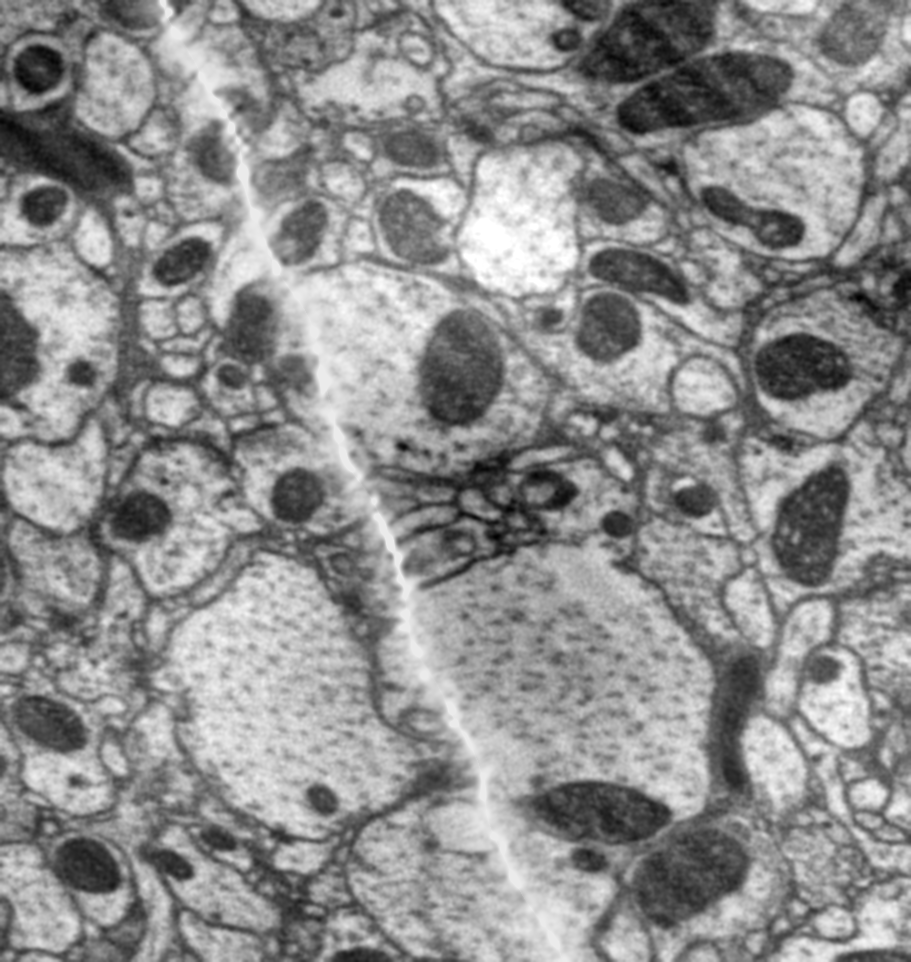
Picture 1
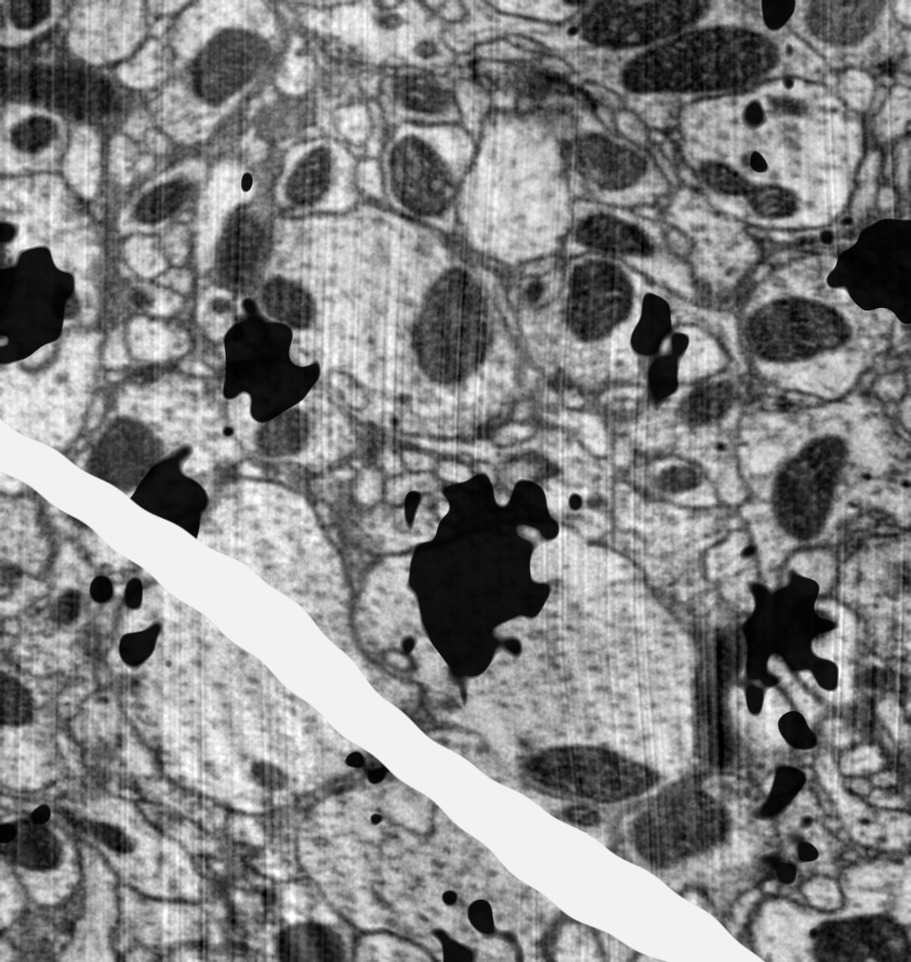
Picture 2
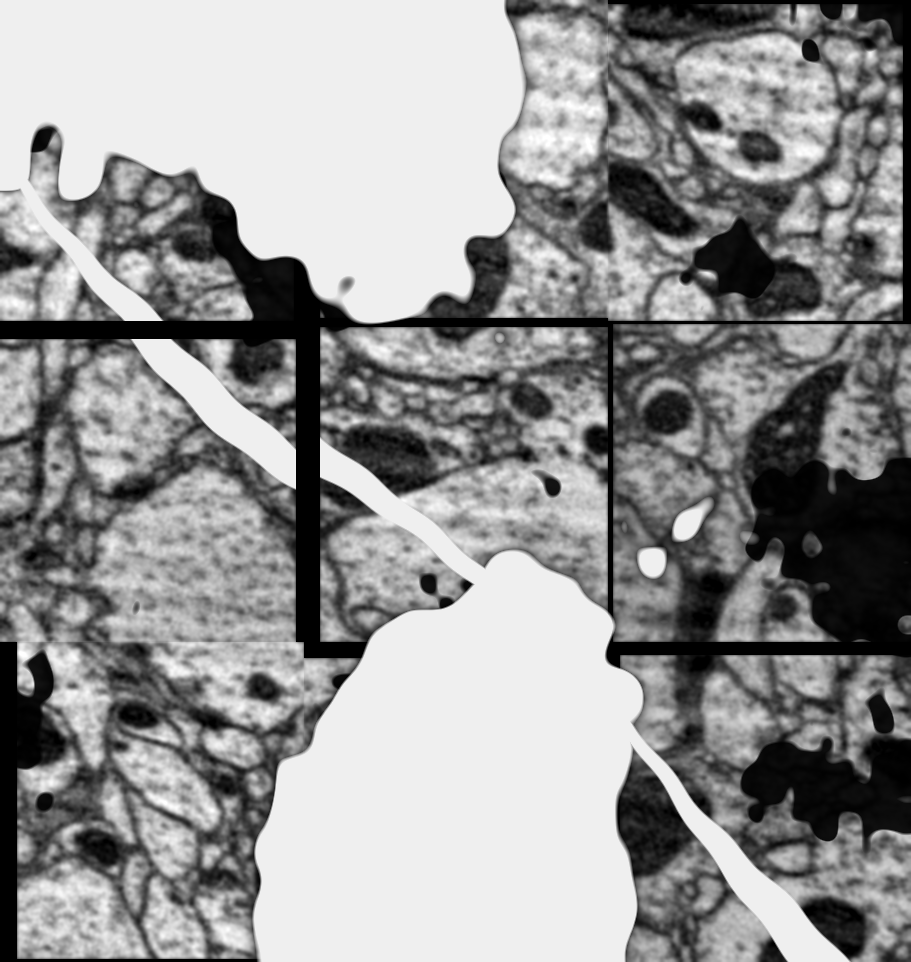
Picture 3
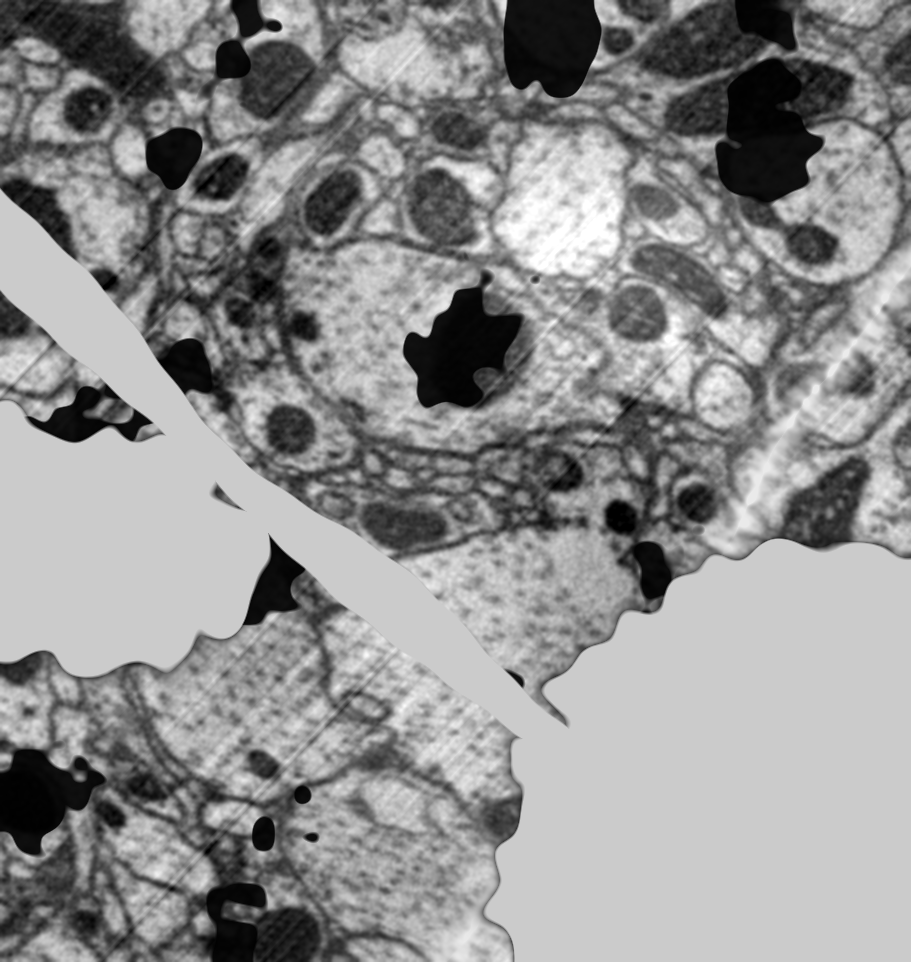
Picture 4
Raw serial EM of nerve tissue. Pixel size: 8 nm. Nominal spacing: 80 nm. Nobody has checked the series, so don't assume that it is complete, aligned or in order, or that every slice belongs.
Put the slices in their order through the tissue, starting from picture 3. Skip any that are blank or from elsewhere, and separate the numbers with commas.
3, 4, 1, 2

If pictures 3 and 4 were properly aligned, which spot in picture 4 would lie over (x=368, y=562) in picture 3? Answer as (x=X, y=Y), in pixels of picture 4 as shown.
(x=359, y=650)

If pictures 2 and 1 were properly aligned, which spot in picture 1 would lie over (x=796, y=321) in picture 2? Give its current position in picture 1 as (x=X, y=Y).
(x=800, y=359)

